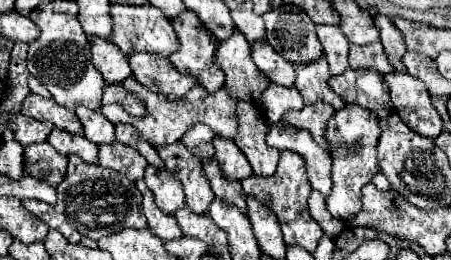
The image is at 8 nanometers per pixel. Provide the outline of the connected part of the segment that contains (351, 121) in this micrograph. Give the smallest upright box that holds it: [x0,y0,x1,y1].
[326,104,382,222]

